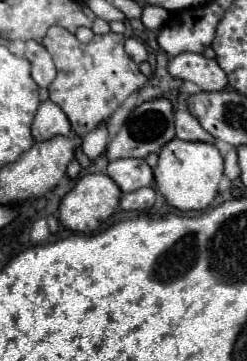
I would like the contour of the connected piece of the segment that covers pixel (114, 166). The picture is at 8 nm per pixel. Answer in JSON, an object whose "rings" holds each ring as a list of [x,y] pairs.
{"rings":[[[117,159],[107,165],[107,175],[117,183],[121,193],[137,191],[153,183],[153,171],[143,159]]]}

